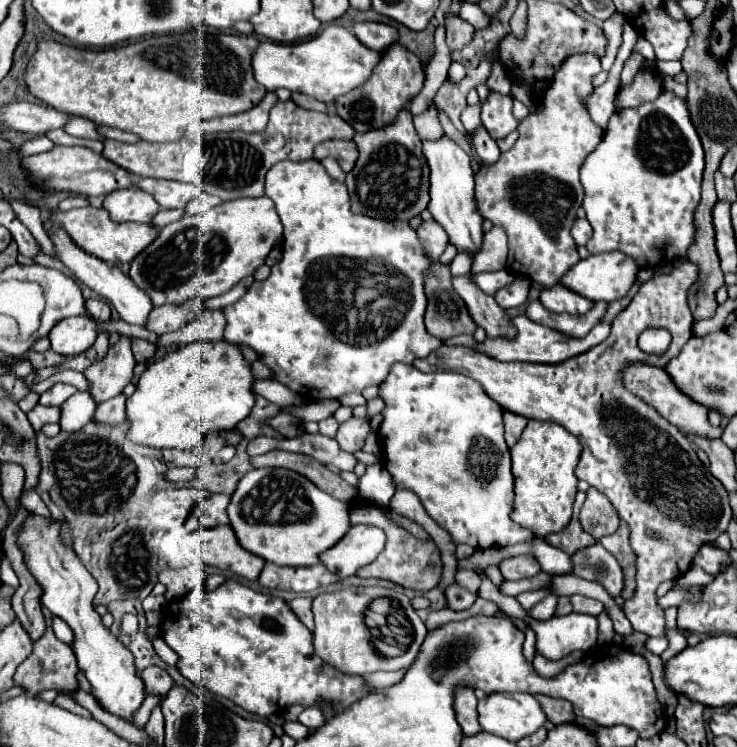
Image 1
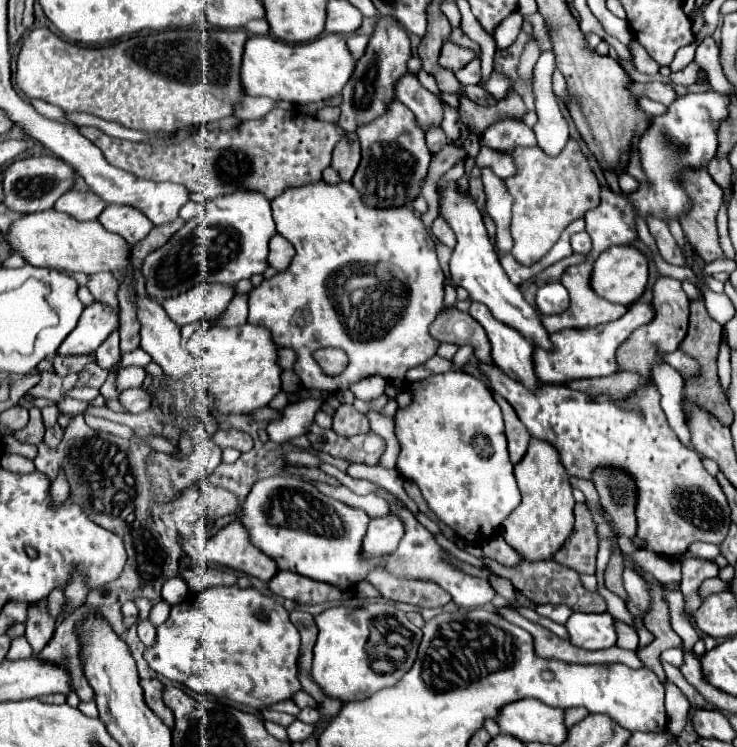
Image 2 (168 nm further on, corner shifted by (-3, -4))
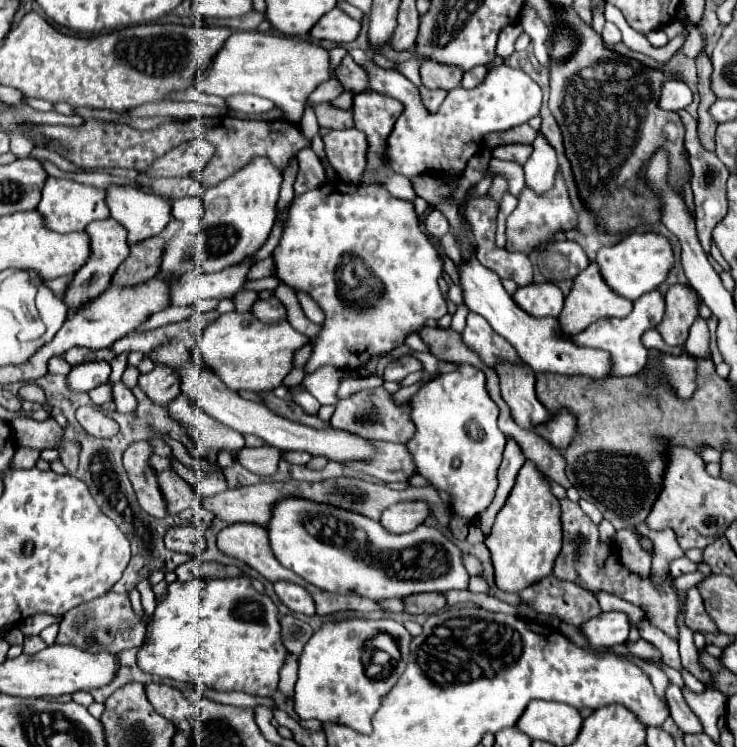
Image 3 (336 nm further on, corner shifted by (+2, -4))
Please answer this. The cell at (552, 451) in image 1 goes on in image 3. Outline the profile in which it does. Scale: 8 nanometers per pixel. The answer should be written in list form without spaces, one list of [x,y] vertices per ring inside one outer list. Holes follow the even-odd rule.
[[[525,462],[517,482],[497,514],[493,530],[485,540],[495,566],[495,582],[505,592],[519,592],[553,572],[553,562],[561,550],[561,506],[551,492],[549,480],[537,470],[537,464]]]

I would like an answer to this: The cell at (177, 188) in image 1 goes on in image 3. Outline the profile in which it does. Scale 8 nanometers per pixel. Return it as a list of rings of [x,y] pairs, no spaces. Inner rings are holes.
[[[133,184],[107,186],[105,188],[105,202],[111,210],[111,216],[117,218],[117,222],[121,222],[127,228],[129,244],[157,236],[171,220],[171,204],[153,192],[145,192],[141,186],[133,186]]]

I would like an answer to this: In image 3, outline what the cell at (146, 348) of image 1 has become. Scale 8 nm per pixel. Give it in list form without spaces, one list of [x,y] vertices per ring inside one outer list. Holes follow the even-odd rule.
[[[173,218],[161,234],[133,244],[127,260],[113,274],[113,284],[121,288],[131,288],[155,278],[159,272],[163,248],[177,234],[179,228],[181,228],[181,222]]]

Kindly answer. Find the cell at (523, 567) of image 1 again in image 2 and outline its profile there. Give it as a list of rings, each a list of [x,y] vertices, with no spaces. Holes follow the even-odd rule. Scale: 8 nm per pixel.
[[[500,534],[492,536],[490,540],[486,540],[486,542],[482,544],[482,550],[484,550],[484,554],[486,554],[488,558],[492,558],[492,560],[496,560],[496,562],[502,562],[504,566],[508,566],[508,564],[520,564],[520,562],[522,562],[520,554],[518,554],[516,550],[512,550],[512,548],[504,542],[504,538],[502,538]]]

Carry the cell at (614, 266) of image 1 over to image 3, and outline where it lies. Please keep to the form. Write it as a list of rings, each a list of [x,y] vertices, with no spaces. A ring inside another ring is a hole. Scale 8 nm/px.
[[[653,232],[629,234],[619,244],[601,248],[597,252],[595,262],[599,266],[605,284],[613,288],[613,292],[617,292],[619,296],[633,302],[645,292],[655,290],[667,278],[667,272],[673,266],[673,252],[671,252],[671,244],[661,234],[653,234]]]

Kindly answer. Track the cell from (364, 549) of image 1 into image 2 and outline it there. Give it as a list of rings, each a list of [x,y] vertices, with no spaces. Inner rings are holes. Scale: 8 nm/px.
[[[388,512],[382,518],[374,518],[364,538],[364,556],[376,558],[390,554],[392,550],[398,548],[402,536],[404,536],[404,524],[396,514]]]

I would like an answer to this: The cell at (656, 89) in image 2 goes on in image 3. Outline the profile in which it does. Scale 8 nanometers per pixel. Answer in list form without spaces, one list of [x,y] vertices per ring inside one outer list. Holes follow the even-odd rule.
[[[667,80],[663,84],[661,90],[661,98],[659,98],[659,106],[665,110],[679,110],[689,106],[693,100],[691,88],[685,86],[685,82],[677,82],[677,80]]]

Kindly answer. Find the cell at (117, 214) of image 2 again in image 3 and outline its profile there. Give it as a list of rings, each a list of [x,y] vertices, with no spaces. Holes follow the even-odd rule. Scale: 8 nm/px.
[[[115,218],[91,222],[85,230],[91,236],[91,256],[89,256],[87,264],[75,274],[71,286],[69,286],[67,294],[65,294],[65,302],[69,304],[71,312],[77,310],[79,306],[83,306],[85,302],[97,298],[111,284],[111,276],[117,270],[117,266],[129,256],[129,242],[127,242],[125,228]]]

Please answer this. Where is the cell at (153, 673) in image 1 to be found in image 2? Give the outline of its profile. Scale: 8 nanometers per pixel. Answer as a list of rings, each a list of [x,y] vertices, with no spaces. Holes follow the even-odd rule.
[[[140,680],[140,686],[144,690],[144,702],[146,706],[168,726],[174,728],[174,714],[168,710],[168,706],[162,702],[162,682],[158,680]]]

